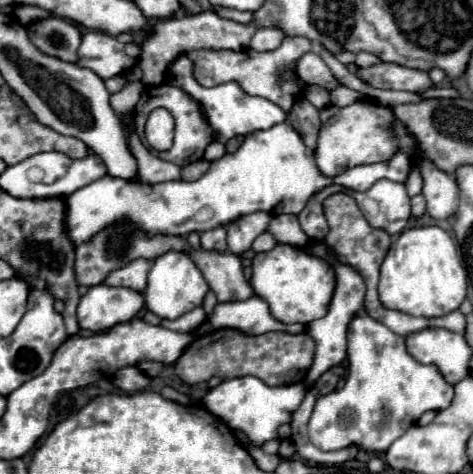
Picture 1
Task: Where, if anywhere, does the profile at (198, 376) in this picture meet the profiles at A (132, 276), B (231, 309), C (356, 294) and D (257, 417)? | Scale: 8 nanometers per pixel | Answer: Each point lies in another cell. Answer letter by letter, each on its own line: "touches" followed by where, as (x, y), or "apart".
A: apart
B: touches (259, 334)
C: touches (314, 353)
D: touches (263, 381)

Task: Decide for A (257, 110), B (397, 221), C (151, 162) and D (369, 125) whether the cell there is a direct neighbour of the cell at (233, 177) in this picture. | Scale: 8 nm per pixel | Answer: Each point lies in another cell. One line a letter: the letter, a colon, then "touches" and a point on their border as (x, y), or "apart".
A: touches (266, 129)
B: touches (374, 183)
C: touches (157, 183)
D: touches (349, 167)

